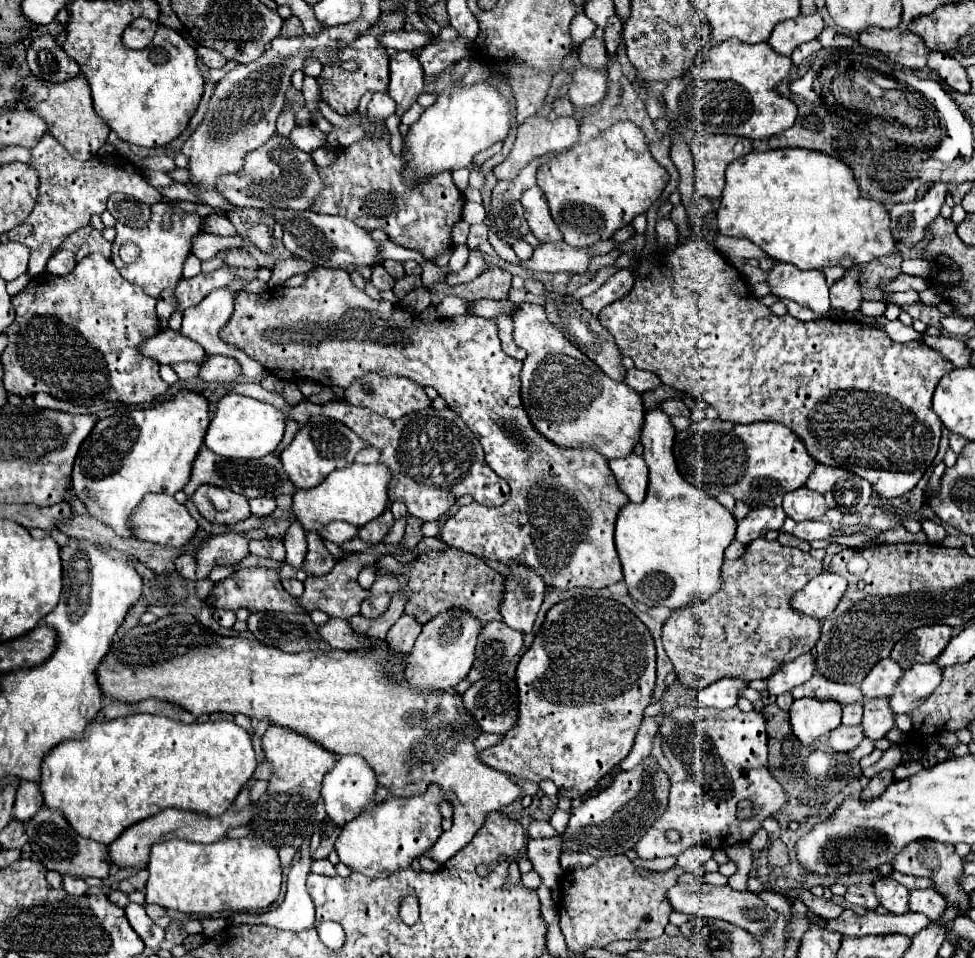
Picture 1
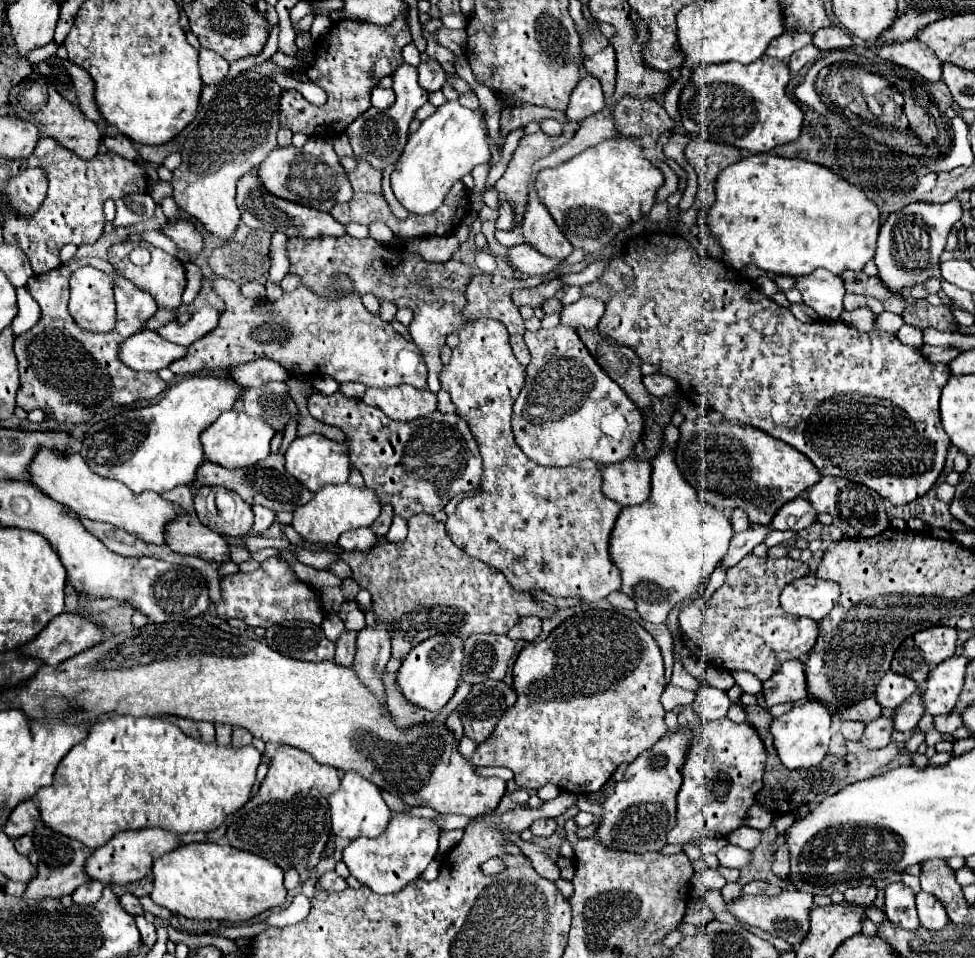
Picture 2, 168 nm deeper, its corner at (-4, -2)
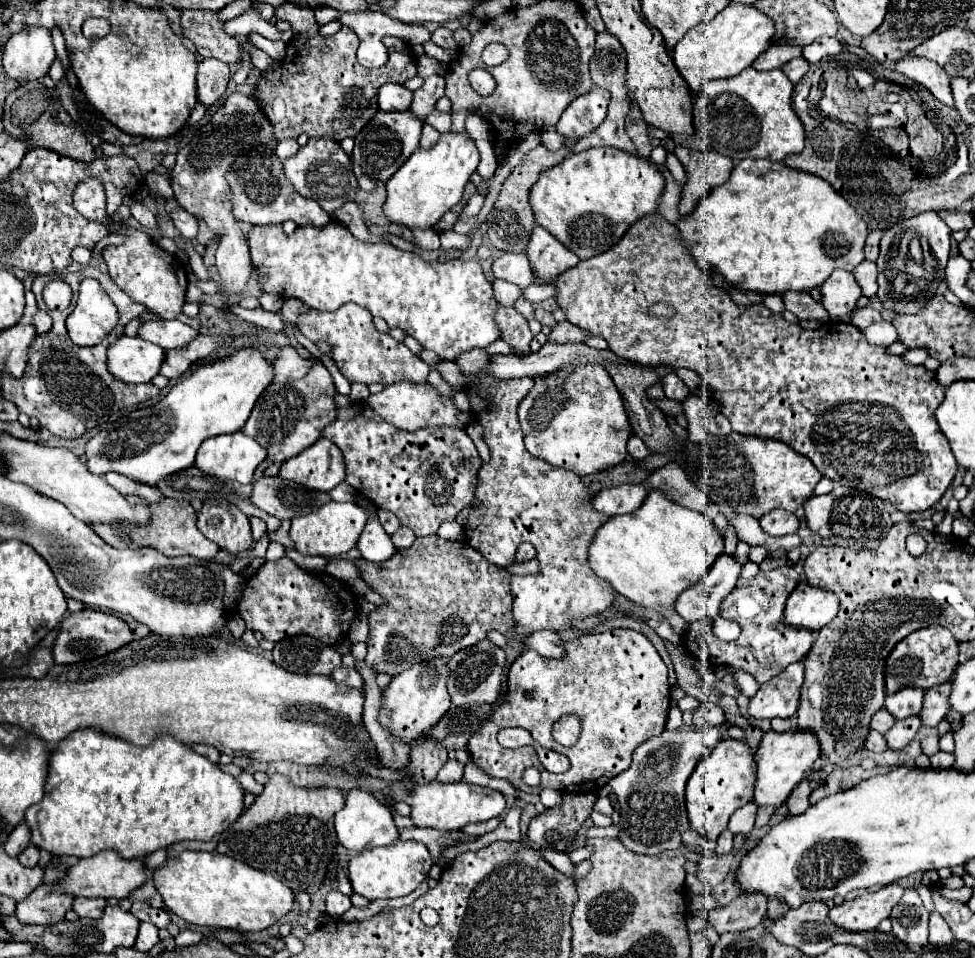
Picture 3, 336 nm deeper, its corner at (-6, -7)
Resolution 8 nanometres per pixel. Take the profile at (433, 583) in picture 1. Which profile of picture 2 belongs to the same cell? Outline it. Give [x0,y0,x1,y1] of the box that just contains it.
[342,514,555,658]

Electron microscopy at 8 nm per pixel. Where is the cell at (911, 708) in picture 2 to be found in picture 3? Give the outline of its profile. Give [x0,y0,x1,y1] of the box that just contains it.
[920,681,952,727]

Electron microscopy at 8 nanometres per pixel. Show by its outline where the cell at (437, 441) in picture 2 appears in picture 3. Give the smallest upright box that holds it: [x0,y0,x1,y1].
[324,403,482,535]

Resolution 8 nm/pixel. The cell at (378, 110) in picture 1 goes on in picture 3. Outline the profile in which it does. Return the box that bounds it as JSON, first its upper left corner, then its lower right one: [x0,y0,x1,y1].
[378,83,412,111]

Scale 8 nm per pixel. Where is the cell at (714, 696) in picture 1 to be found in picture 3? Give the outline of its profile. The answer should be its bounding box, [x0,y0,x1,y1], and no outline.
[694,703,726,727]

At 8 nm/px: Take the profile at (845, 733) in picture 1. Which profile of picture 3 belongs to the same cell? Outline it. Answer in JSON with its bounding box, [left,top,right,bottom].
[884,715,922,751]

